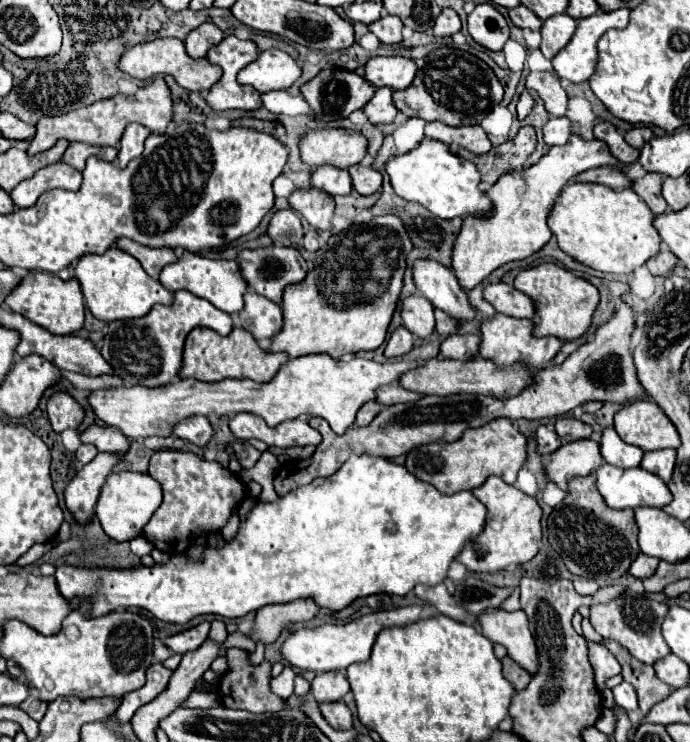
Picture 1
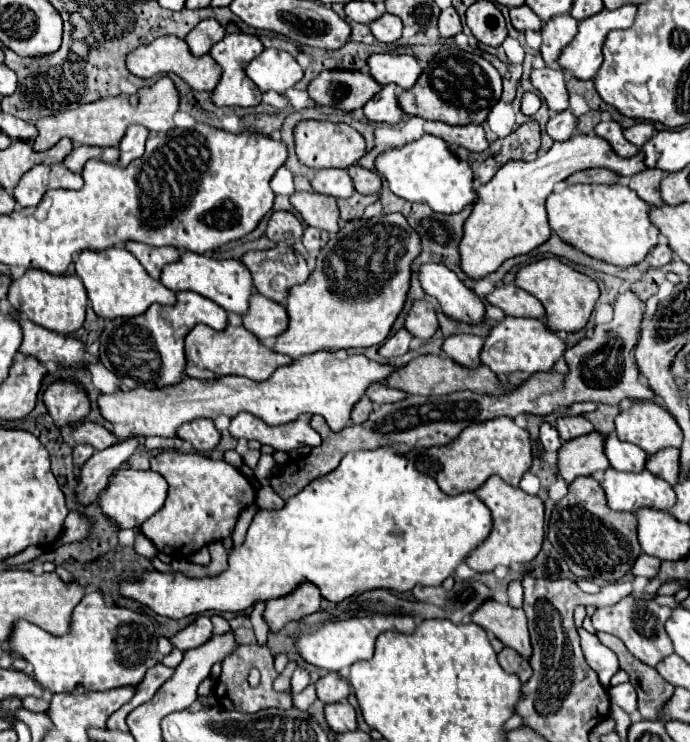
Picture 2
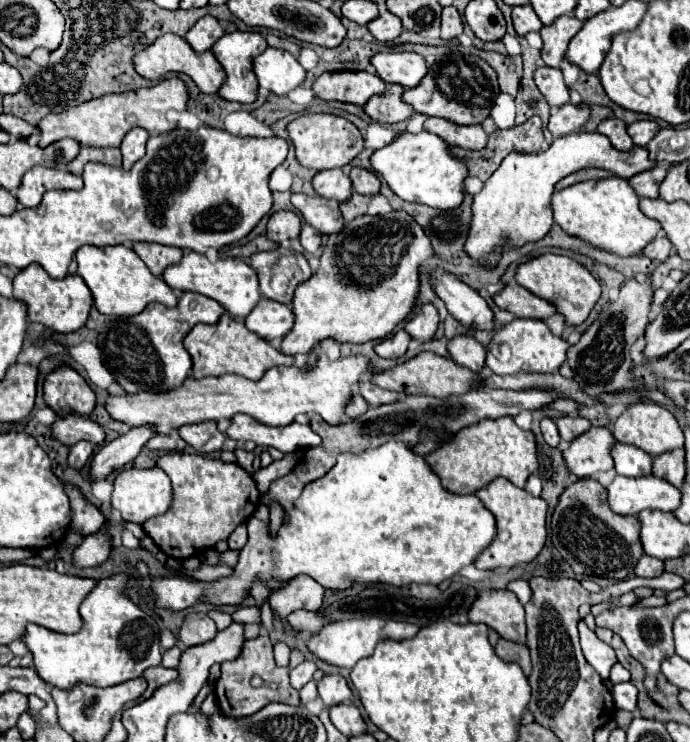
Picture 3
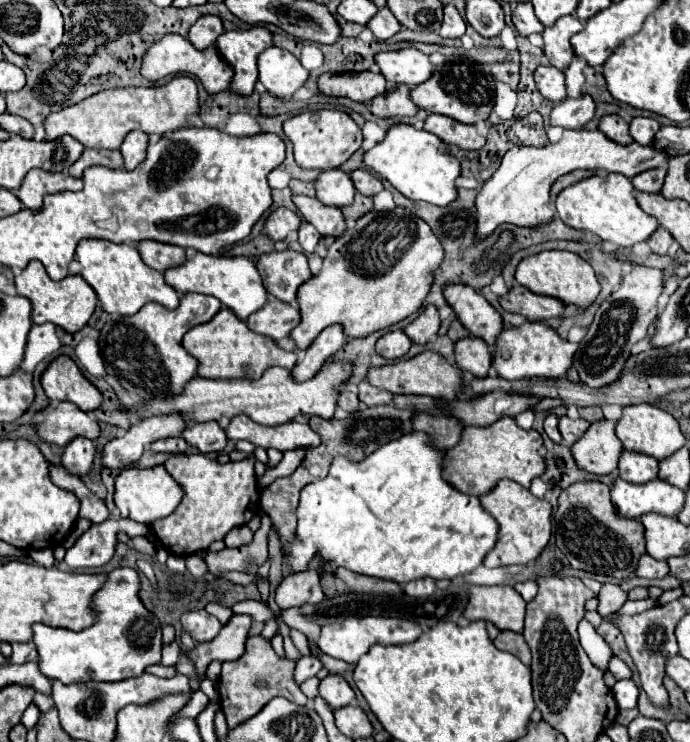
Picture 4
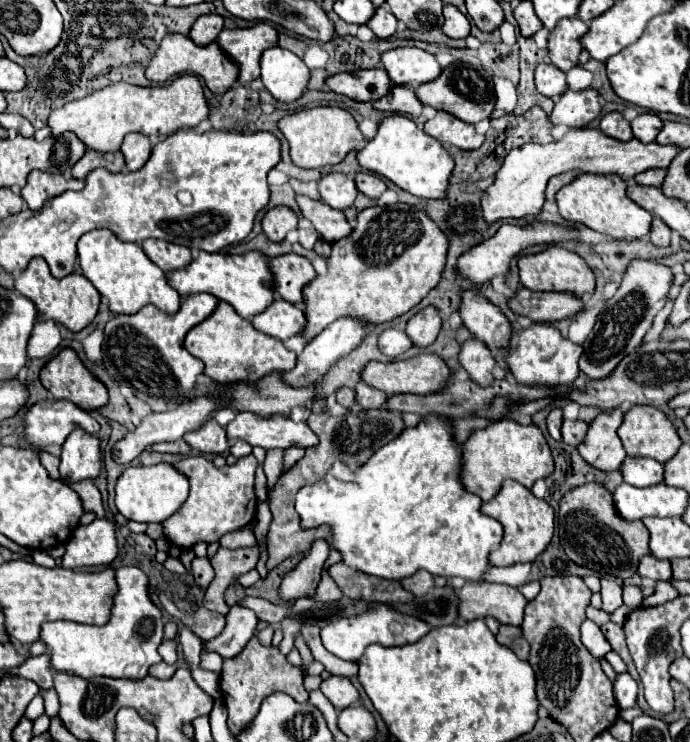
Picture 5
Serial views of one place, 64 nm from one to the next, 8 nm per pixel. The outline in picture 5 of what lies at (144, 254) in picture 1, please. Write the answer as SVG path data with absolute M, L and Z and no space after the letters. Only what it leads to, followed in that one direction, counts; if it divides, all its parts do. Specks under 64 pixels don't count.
M144 240L142 250L158 268L162 268L162 272L184 268L184 264L190 264L192 260L190 248L164 240Z

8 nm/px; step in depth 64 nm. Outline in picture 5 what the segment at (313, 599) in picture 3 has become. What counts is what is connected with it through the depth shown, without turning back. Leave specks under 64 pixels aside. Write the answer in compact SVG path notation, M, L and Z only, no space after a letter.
M316 540L310 548L310 552L302 558L302 562L284 576L280 584L280 598L284 602L294 602L300 598L314 598L318 582L320 582L320 570L330 554L330 548L326 540Z

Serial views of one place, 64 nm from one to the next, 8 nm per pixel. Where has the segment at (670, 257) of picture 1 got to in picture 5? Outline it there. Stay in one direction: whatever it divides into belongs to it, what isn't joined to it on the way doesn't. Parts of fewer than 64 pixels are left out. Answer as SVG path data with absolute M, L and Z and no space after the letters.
M654 218L654 222L652 222L650 242L654 246L670 246L670 228L660 218Z

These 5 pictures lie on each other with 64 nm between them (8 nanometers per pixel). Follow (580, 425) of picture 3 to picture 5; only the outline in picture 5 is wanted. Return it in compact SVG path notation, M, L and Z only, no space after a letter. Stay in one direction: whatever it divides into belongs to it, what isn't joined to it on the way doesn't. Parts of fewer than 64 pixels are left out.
M564 418L564 424L562 424L562 440L566 444L570 444L570 446L578 446L584 440L586 430L588 430L588 424L586 422Z

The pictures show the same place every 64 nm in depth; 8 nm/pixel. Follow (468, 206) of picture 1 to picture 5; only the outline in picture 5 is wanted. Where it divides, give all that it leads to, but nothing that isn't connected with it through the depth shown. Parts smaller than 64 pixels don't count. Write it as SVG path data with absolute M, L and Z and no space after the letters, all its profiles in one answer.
M394 114L380 122L376 138L372 138L358 152L358 162L362 168L388 178L404 192L416 198L430 198L430 200L446 198L446 190L454 170L454 160L444 150L444 146L436 138L428 136L424 130L418 130L418 126L410 118L400 114Z

